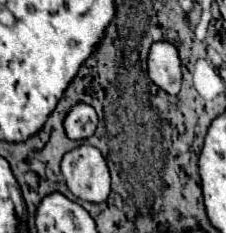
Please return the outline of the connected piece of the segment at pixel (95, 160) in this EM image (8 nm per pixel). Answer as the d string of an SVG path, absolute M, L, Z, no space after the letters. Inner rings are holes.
M81 144L67 152L61 160L61 172L73 196L87 202L107 200L111 186L109 168L95 146Z

